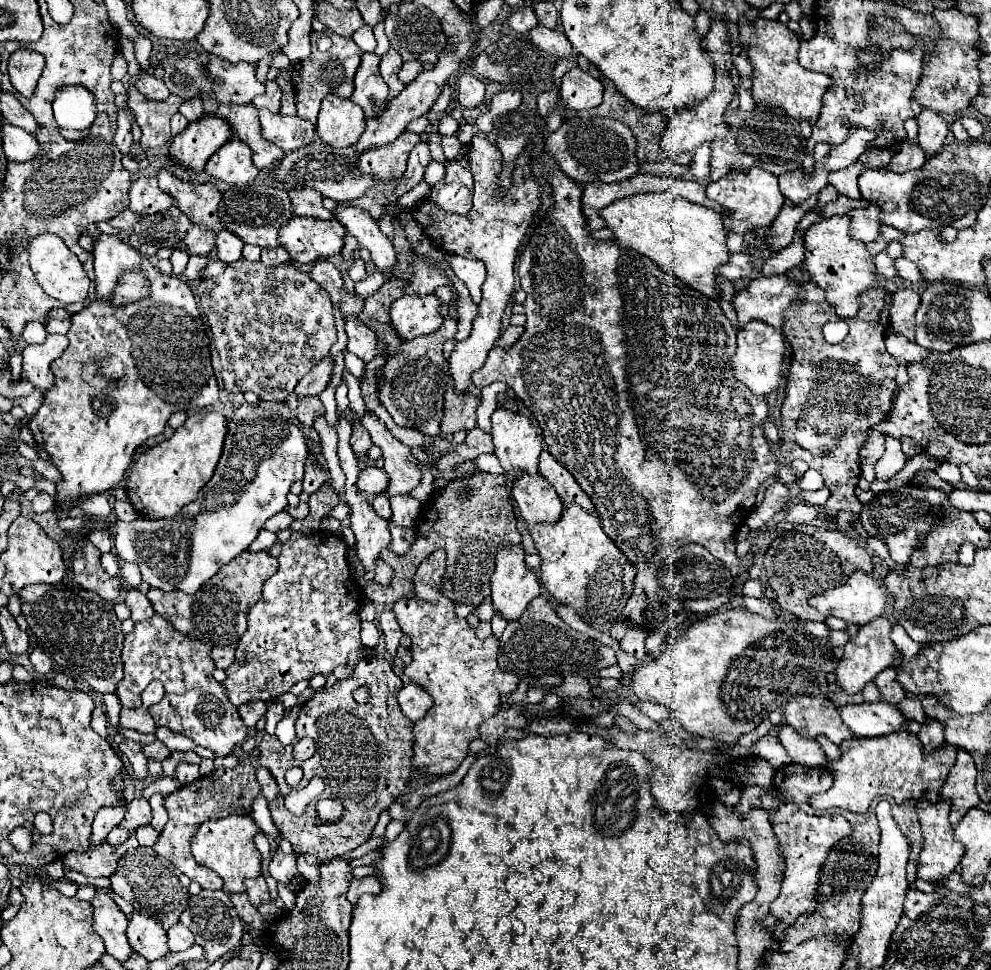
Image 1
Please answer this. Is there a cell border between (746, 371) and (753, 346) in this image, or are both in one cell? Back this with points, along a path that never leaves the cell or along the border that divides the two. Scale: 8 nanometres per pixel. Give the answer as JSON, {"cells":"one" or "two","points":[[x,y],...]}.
{"cells":"one","points":[[752,375]]}

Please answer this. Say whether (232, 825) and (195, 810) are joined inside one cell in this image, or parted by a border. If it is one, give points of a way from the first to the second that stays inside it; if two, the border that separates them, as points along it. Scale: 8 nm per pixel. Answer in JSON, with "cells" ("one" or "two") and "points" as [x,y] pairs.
{"cells":"two","points":[[191,851],[191,840],[203,825],[203,822],[224,818],[225,816],[251,815]]}

